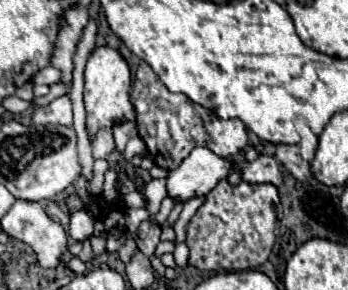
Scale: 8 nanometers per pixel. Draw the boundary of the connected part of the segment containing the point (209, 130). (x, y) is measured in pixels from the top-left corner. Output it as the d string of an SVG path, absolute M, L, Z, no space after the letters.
M141 62L135 72L135 82L131 90L131 102L137 112L139 136L147 144L147 150L153 154L155 164L167 170L175 170L195 146L207 146L219 156L233 158L249 142L247 128L241 120L221 120L211 110L205 110L193 104L185 94L173 94L157 78L149 64Z

